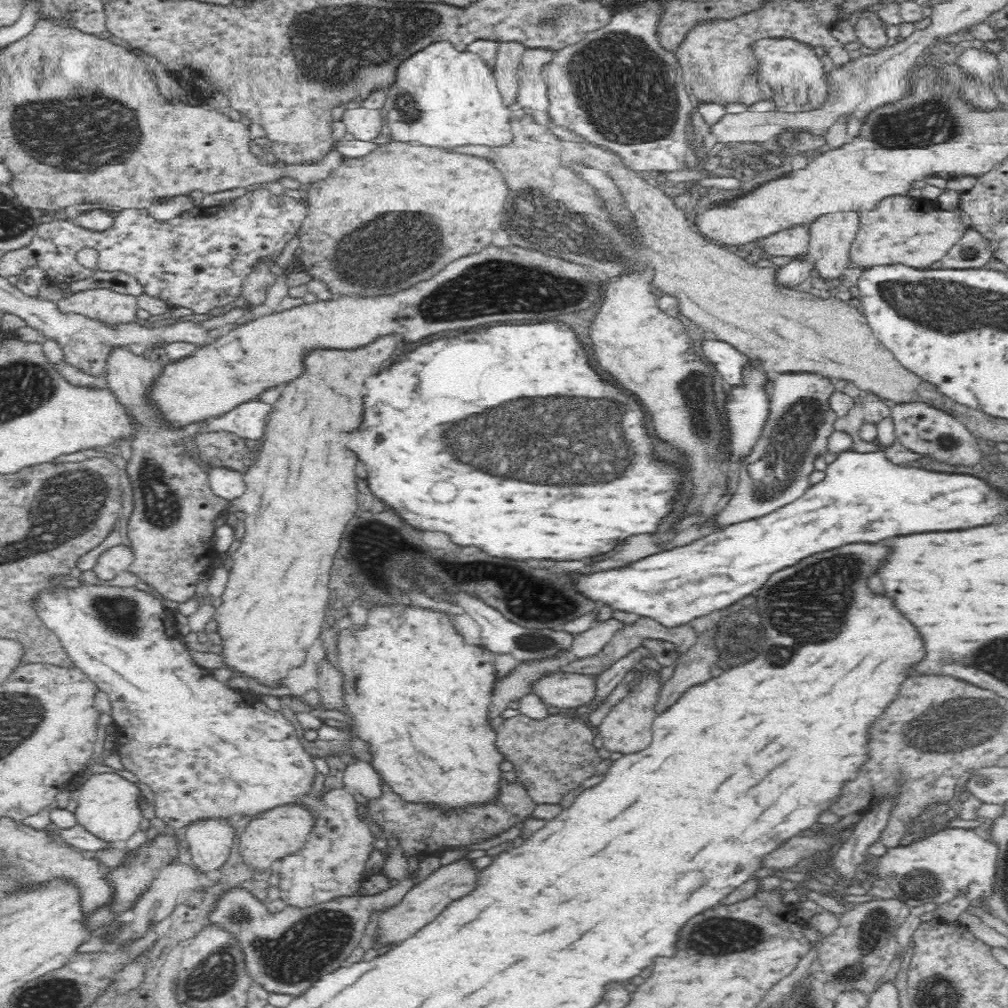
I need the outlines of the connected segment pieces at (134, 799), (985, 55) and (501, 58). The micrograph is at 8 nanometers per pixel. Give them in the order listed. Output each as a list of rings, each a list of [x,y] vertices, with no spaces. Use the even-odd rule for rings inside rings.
[[[95,773],[86,779],[82,787],[76,792],[74,799],[78,802],[74,816],[88,832],[102,840],[116,842],[128,840],[140,829],[143,818],[142,807],[138,806],[141,799],[140,788],[114,773]]]
[[[966,48],[958,56],[957,64],[987,85],[1000,84],[1001,65],[995,53],[990,53],[984,48]]]
[[[498,43],[498,54],[492,66],[492,75],[496,81],[499,94],[502,95],[504,105],[509,107],[517,102],[518,97],[518,71],[522,54],[527,49],[522,43]]]

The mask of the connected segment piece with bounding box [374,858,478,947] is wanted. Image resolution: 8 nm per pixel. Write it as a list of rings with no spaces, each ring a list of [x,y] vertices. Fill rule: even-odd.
[[[463,858],[447,865],[441,865],[423,882],[410,888],[398,904],[382,912],[374,934],[376,935],[376,946],[388,946],[392,942],[406,940],[408,936],[418,932],[424,924],[428,924],[433,917],[438,916],[444,910],[446,904],[464,896],[465,893],[472,892],[474,877],[477,876],[478,869],[471,863],[472,860]]]

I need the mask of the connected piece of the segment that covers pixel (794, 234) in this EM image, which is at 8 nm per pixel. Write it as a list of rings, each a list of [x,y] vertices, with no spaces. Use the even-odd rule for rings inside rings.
[[[800,224],[775,232],[758,242],[764,246],[765,252],[774,254],[774,257],[796,257],[800,254],[808,254],[809,234],[808,226]]]

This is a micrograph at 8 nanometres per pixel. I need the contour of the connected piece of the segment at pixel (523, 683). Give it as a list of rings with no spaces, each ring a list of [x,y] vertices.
[[[568,649],[560,650],[552,658],[535,661],[522,661],[509,674],[498,678],[492,690],[490,710],[502,714],[508,708],[508,702],[518,700],[520,696],[532,693],[532,683],[542,675],[558,671],[572,659]]]

